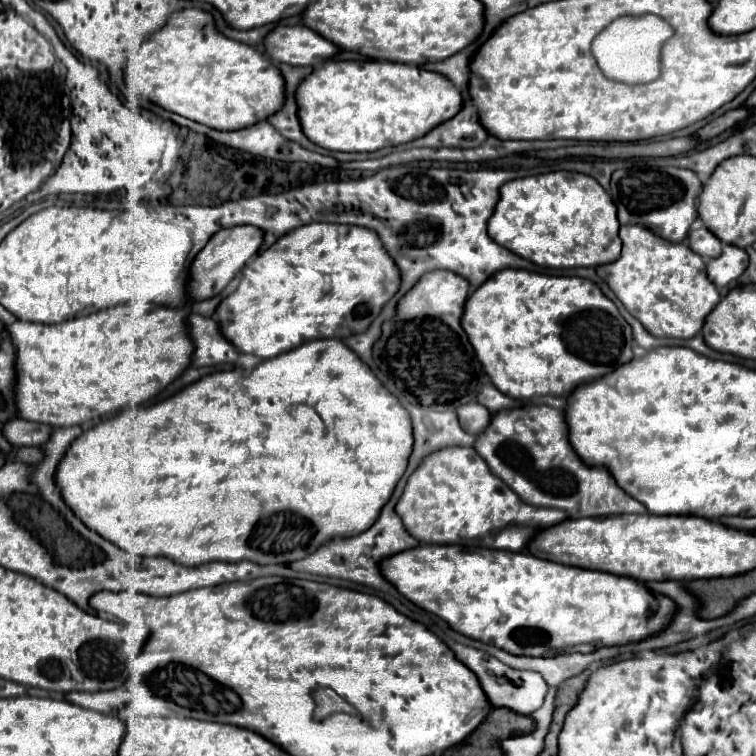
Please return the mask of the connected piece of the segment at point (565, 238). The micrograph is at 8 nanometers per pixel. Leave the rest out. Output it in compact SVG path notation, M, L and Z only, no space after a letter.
M552 171L536 177L524 177L508 181L500 187L500 201L488 221L488 235L508 251L522 255L540 267L552 269L574 269L574 267L598 267L618 259L622 243L618 237L616 207L604 187L582 173L576 171Z

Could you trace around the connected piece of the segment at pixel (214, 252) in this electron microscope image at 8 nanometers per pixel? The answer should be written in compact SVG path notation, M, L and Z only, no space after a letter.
M236 225L230 229L222 229L212 235L212 239L206 243L206 247L200 251L200 255L194 259L190 269L190 283L188 293L192 301L204 301L214 295L220 295L224 287L230 283L230 279L244 267L244 263L256 255L256 251L262 245L264 231L254 225Z

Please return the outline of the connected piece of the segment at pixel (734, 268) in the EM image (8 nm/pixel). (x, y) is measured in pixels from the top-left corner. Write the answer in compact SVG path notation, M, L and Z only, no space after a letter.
M722 245L722 255L708 261L708 279L716 287L736 281L748 267L748 253L734 245Z

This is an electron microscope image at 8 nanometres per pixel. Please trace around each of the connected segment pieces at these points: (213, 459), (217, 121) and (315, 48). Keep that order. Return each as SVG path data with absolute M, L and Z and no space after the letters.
M316 339L306 341L294 351L282 353L274 359L258 363L246 371L242 367L220 371L202 377L200 381L184 387L180 393L150 405L150 407L128 407L126 411L94 425L82 433L66 451L66 459L58 465L58 485L70 505L70 509L98 535L110 539L114 545L124 547L128 553L160 555L174 559L182 565L198 565L210 561L252 561L258 565L290 565L294 561L310 557L330 539L344 539L358 535L378 519L382 507L388 503L396 483L402 479L408 459L414 447L412 423L408 411L400 401L384 387L384 383L372 373L372 369L340 339Z
M194 7L174 13L166 23L166 27L158 31L158 35L152 35L152 39L148 39L142 45L142 49L128 61L124 75L126 83L138 87L140 93L146 95L152 103L222 131L224 129L234 131L264 121L276 111L280 111L286 101L286 81L280 69L258 49L224 37L216 29L214 17L208 11Z
M304 25L276 27L264 39L264 47L272 61L302 67L322 65L340 51L334 43L330 43L328 39Z

